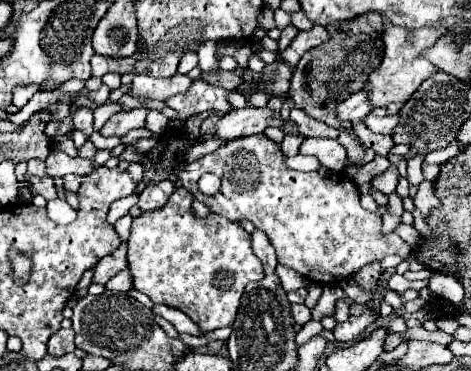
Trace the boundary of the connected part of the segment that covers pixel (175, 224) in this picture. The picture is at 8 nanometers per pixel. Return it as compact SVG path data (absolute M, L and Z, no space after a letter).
M176 188L176 190L172 192L168 204L166 204L160 212L146 212L146 214L134 218L134 222L132 222L132 232L130 232L130 238L128 238L128 264L130 264L130 270L132 270L132 284L134 284L136 290L144 292L154 304L166 304L166 306L170 306L170 308L182 310L194 324L198 324L200 332L206 334L206 332L212 332L212 330L216 330L216 328L232 326L232 322L234 322L234 318L236 318L236 312L238 312L238 306L240 306L240 296L242 296L246 284L252 282L252 280L260 280L260 276L264 276L264 270L262 270L260 260L258 260L256 254L252 252L250 234L248 234L238 222L230 222L228 218L218 216L218 214L208 214L208 218L198 218L198 216L194 216L194 212L192 212L192 202L194 202L194 196L192 196L186 188Z

